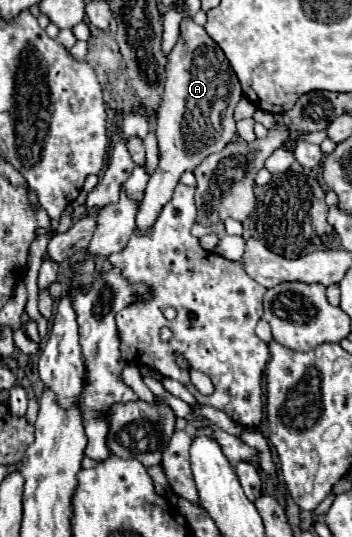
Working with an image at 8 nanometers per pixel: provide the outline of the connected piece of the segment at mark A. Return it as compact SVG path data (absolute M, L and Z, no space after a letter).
M192 20L180 24L180 38L172 48L166 64L164 94L158 106L156 138L160 146L160 164L154 176L148 180L146 194L138 204L136 212L136 234L150 234L162 206L170 202L174 188L182 172L196 168L210 154L224 150L224 146L234 138L234 106L244 98L240 82L230 68L224 52L212 42L206 30Z

